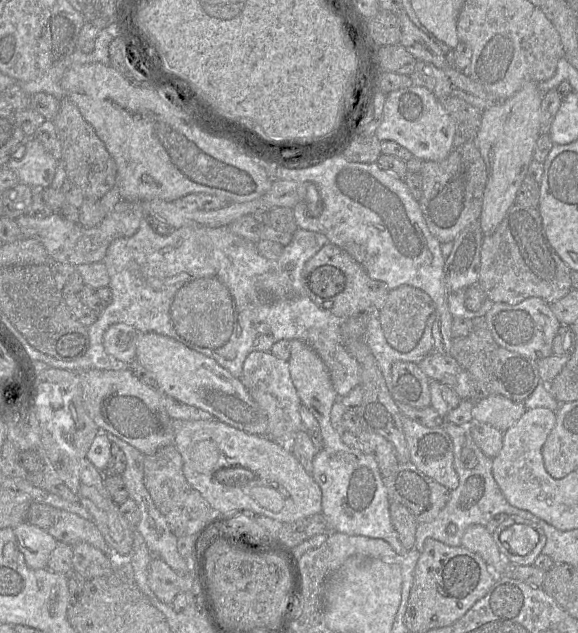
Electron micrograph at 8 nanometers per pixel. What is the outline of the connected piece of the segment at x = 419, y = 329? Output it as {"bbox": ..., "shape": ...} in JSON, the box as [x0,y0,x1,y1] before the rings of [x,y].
{"bbox":[377,285,435,353],"shape":[[[402,285],[389,291],[387,300],[377,317],[389,345],[399,352],[406,353],[418,344],[426,322],[434,311],[435,304],[426,292],[413,286]]]}

